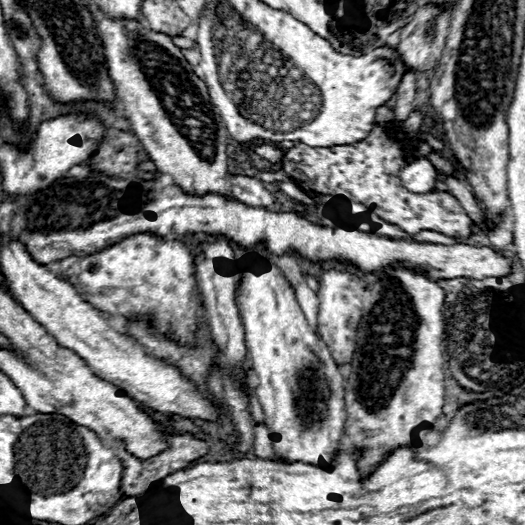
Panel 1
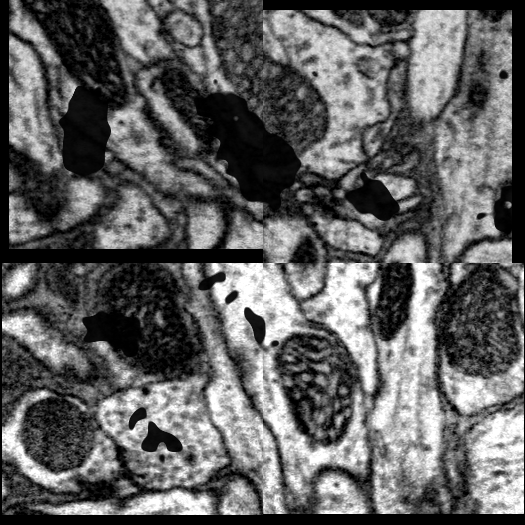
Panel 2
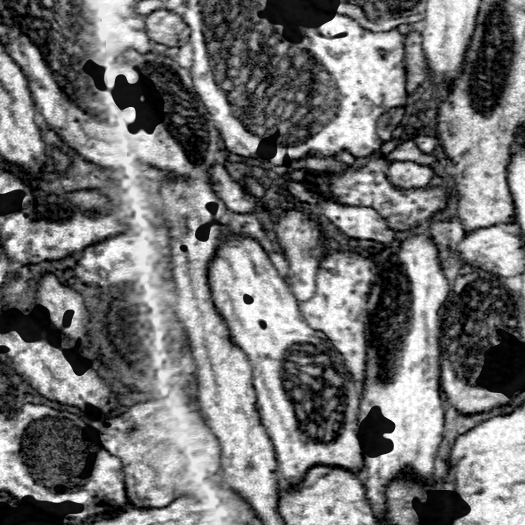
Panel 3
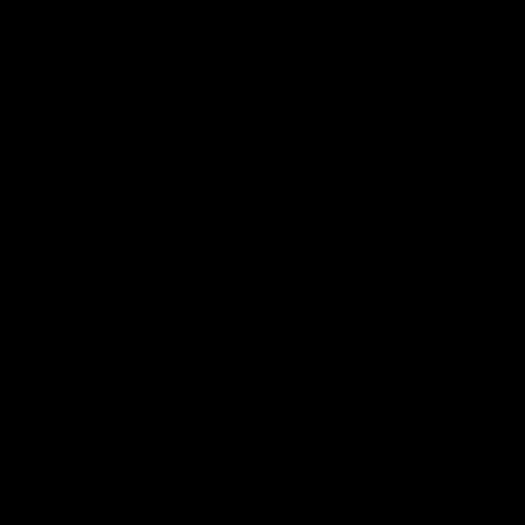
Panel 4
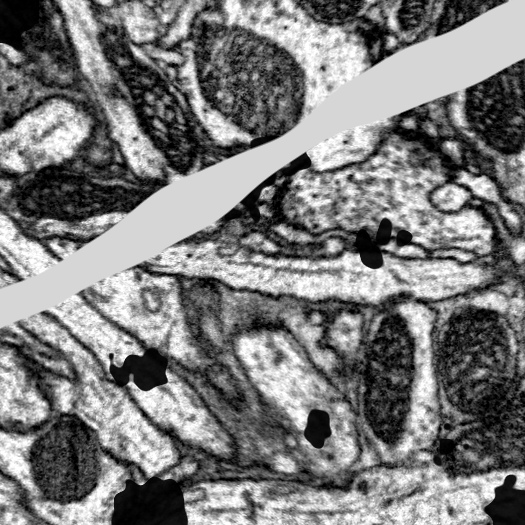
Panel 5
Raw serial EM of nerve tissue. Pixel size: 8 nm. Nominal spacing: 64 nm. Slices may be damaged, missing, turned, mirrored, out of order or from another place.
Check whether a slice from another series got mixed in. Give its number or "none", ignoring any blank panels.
none

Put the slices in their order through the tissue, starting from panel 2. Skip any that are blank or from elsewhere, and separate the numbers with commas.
2, 3, 1, 5

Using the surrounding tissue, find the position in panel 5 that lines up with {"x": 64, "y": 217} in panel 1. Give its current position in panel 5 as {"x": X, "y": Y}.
{"x": 53, "y": 205}

